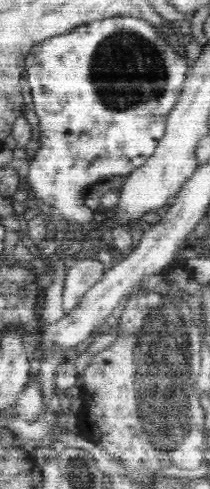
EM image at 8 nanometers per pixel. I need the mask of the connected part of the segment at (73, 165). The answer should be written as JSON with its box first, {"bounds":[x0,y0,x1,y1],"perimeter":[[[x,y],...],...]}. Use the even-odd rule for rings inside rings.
{"bounds":[25,17,188,227],"perimeter":[[[108,17],[101,21],[92,21],[72,29],[69,33],[56,35],[42,43],[37,44],[26,57],[25,76],[28,86],[32,90],[30,96],[30,104],[33,107],[39,119],[39,142],[40,148],[36,156],[31,161],[26,181],[26,189],[30,189],[33,197],[37,197],[40,201],[48,203],[55,207],[57,217],[64,217],[65,221],[73,220],[81,222],[84,227],[92,222],[94,215],[94,206],[89,207],[84,202],[85,195],[89,189],[98,181],[103,181],[108,177],[120,175],[126,177],[143,167],[148,159],[151,159],[156,152],[156,145],[160,143],[162,135],[166,133],[166,119],[170,115],[170,111],[174,109],[176,101],[178,101],[183,91],[184,83],[188,73],[188,61],[184,57],[180,57],[169,46],[164,37],[157,32],[157,29],[150,23],[139,19],[138,17]]]}

